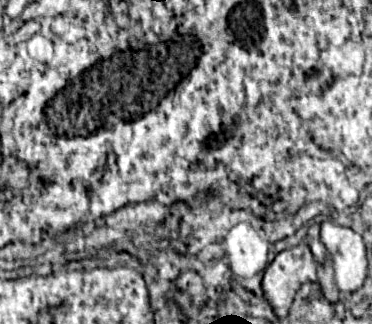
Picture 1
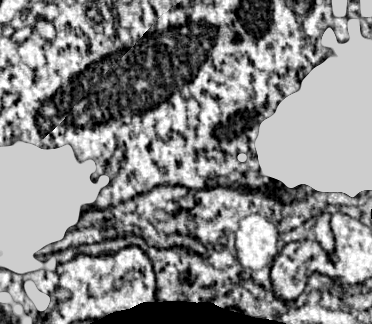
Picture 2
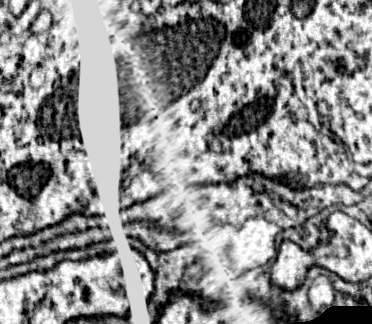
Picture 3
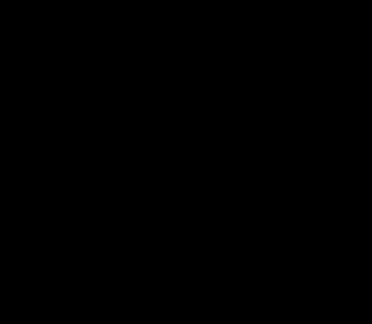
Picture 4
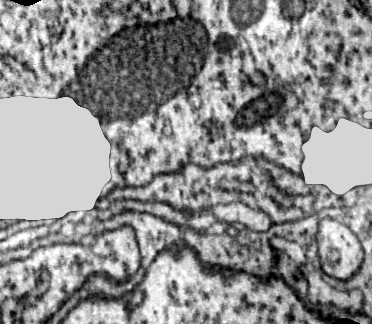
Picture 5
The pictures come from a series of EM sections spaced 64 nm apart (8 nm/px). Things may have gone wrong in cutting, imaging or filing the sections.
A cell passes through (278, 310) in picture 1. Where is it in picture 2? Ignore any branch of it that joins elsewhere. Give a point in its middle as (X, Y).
(354, 259)

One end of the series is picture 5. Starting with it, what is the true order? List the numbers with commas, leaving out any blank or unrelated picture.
5, 3, 2, 1

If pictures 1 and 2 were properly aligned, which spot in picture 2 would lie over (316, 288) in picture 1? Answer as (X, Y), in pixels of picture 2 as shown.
(325, 280)

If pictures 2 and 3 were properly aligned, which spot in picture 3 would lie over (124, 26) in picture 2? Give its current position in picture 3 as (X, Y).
(152, 10)

